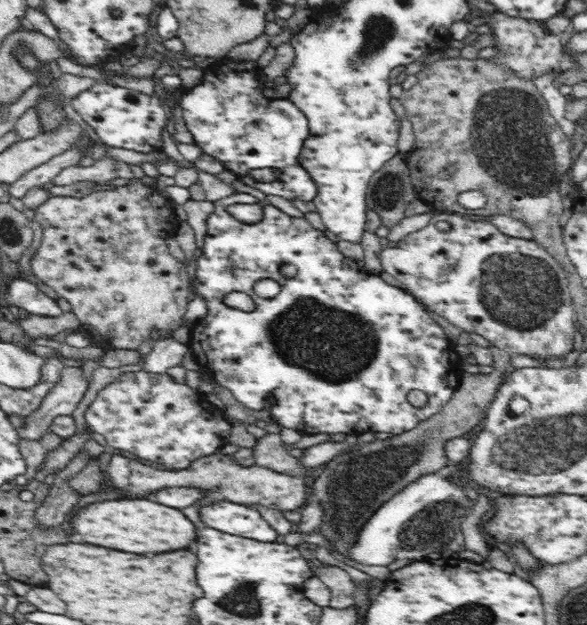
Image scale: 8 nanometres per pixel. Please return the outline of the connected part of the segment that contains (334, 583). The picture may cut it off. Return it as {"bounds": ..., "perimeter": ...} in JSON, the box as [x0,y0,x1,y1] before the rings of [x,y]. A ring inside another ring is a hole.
{"bounds":[314,561,357,609],"perimeter":[[[324,561],[314,562],[314,575],[318,576],[331,591],[330,607],[346,609],[354,606],[354,593],[357,585],[348,572],[336,565],[326,565]]]}

